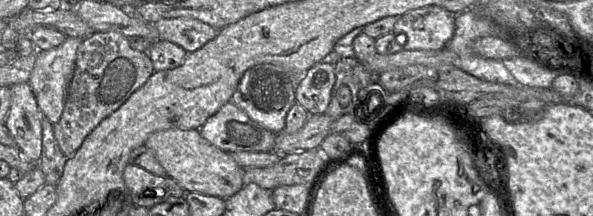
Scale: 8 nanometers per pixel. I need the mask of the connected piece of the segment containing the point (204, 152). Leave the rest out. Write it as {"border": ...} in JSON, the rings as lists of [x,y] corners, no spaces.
{"border":[[[168,129],[151,134],[144,144],[149,148],[165,169],[167,175],[173,178],[186,192],[199,192],[206,195],[227,199],[243,187],[244,168],[238,165],[230,153],[212,145],[202,137],[199,129]]]}

